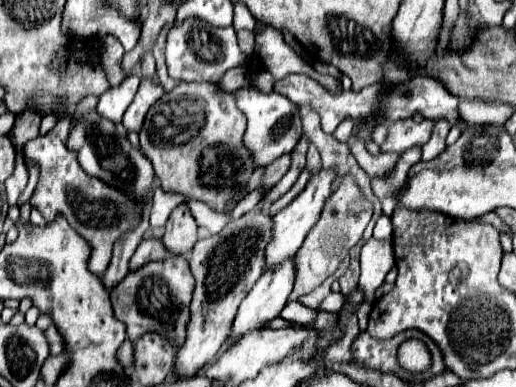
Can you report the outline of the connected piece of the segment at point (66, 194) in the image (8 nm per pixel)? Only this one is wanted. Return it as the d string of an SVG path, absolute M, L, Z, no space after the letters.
M59 121L45 137L31 139L25 145L27 163L35 163L39 167L39 183L33 191L31 207L35 207L47 221L53 221L53 217L63 215L91 247L91 257L87 263L91 273L103 277L111 261L111 249L115 239L139 223L141 205L135 203L129 195L105 185L101 179L91 177L81 169L77 157L65 147L69 127L69 121Z

